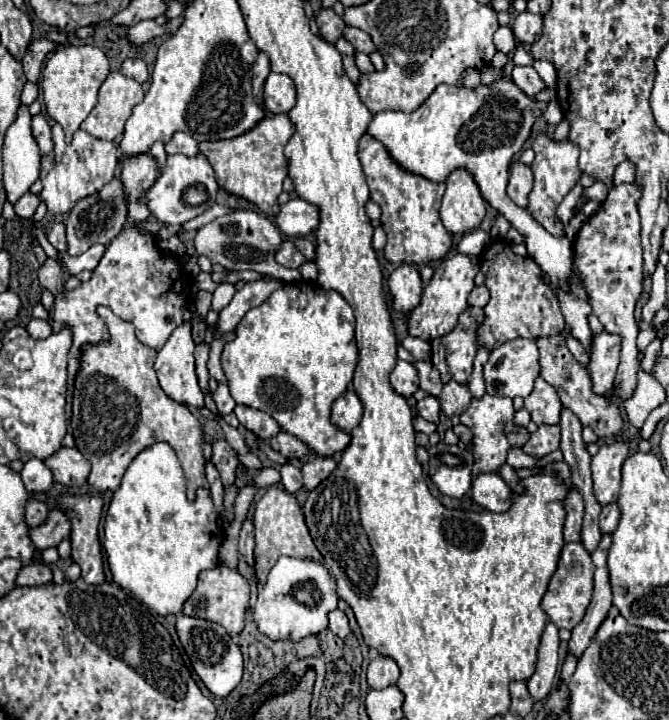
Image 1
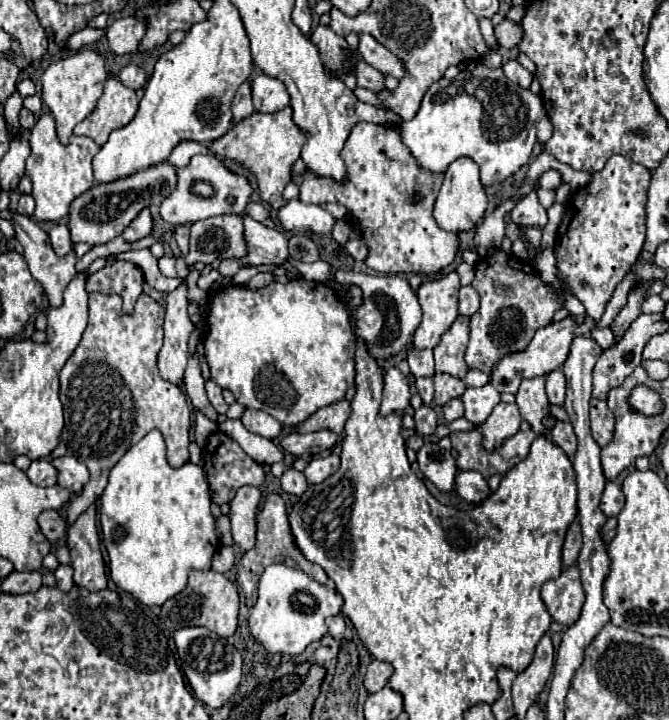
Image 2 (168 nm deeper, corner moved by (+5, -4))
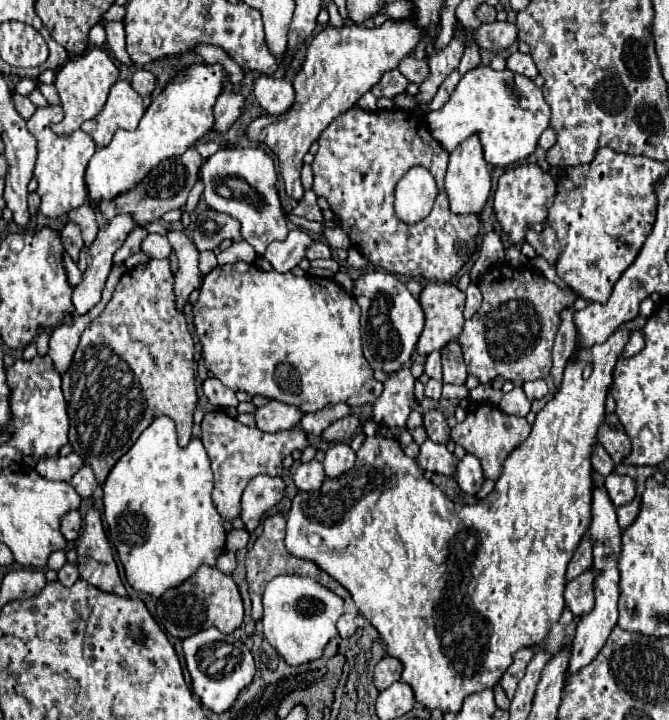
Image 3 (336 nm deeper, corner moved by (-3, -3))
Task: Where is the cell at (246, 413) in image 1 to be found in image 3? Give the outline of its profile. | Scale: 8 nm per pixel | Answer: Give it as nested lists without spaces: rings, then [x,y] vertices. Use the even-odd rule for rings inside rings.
[[[270,400],[256,410],[256,426],[264,432],[280,432],[294,428],[302,418],[302,410],[278,400]]]

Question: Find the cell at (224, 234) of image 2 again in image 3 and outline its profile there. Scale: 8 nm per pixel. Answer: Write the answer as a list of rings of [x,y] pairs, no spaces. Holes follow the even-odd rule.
[[[206,208],[196,218],[196,228],[192,232],[192,242],[200,252],[218,248],[224,240],[242,240],[240,236],[240,222],[228,214],[216,212]]]

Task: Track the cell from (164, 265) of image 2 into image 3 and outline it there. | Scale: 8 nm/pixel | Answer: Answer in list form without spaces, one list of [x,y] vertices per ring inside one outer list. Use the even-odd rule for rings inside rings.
[[[150,260],[144,266],[126,270],[114,288],[104,312],[84,330],[68,372],[62,374],[62,392],[70,416],[70,446],[92,466],[98,484],[124,452],[138,440],[146,424],[156,416],[170,416],[176,422],[178,444],[186,446],[192,436],[192,414],[198,402],[194,382],[194,340],[186,328],[184,314],[176,306],[174,274],[170,260]]]

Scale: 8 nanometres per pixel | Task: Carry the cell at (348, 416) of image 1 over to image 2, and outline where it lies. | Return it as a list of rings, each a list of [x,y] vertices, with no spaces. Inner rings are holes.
[[[346,399],[326,405],[324,409],[318,409],[312,417],[308,417],[308,421],[304,421],[304,425],[298,425],[296,431],[298,433],[312,433],[312,431],[334,431],[336,435],[342,435],[344,431],[344,423],[350,417],[350,403]]]

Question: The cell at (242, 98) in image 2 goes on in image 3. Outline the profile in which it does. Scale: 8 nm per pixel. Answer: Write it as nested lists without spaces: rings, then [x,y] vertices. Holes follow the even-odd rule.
[[[222,92],[214,104],[214,130],[226,132],[236,122],[236,118],[242,114],[244,102],[246,100],[240,94]]]

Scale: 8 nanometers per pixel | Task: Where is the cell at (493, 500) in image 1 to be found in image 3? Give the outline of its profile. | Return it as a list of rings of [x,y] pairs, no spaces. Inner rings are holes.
[[[466,454],[456,464],[456,482],[466,494],[476,494],[484,482],[480,460],[474,454]]]

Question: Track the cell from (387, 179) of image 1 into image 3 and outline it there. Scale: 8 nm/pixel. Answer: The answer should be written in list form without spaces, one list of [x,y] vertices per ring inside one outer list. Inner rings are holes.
[[[358,106],[340,114],[318,138],[320,148],[314,156],[314,192],[316,196],[324,196],[340,224],[340,228],[350,236],[352,246],[366,256],[374,266],[384,268],[390,274],[406,276],[406,278],[424,278],[436,282],[450,282],[458,270],[470,260],[476,252],[476,236],[480,230],[480,222],[474,214],[452,214],[448,208],[448,196],[444,192],[444,174],[448,166],[448,152],[430,136],[428,122],[424,116],[412,110],[376,110],[366,112]],[[412,166],[426,166],[438,184],[438,198],[428,218],[408,228],[394,214],[394,188],[398,180]]]

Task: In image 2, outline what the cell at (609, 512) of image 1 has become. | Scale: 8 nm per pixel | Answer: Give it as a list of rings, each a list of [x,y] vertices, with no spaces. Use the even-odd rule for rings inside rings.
[[[608,481],[602,495],[602,503],[600,503],[602,513],[606,517],[616,517],[622,507],[624,507],[624,495],[620,493],[620,485],[614,481]]]

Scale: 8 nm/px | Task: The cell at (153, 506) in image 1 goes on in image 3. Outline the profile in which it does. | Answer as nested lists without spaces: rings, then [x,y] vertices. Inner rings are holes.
[[[158,416],[154,422],[140,434],[134,446],[114,464],[106,482],[102,484],[104,496],[104,518],[108,524],[108,538],[118,550],[118,558],[124,564],[128,584],[152,596],[162,596],[168,588],[182,584],[192,576],[198,566],[214,566],[216,558],[224,552],[226,532],[224,520],[212,504],[212,470],[206,448],[200,438],[192,436],[188,446],[178,446],[174,422],[168,416]]]

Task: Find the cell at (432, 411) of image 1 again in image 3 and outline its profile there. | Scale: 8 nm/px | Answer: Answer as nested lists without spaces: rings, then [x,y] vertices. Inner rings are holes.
[[[428,410],[424,414],[424,428],[428,432],[428,438],[438,444],[446,444],[450,440],[450,428],[446,424],[444,414],[438,410]]]

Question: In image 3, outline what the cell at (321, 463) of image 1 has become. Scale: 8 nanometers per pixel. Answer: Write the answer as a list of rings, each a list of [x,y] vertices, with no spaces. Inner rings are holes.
[[[348,442],[332,444],[326,450],[326,458],[324,458],[326,476],[328,478],[336,478],[336,476],[348,472],[354,466],[354,458],[356,458],[356,452],[350,448]]]

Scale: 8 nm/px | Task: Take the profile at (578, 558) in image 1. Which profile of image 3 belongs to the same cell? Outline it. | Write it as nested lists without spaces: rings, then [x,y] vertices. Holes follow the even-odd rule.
[[[590,568],[566,584],[564,600],[574,616],[588,614],[594,608],[594,578],[596,570]]]

